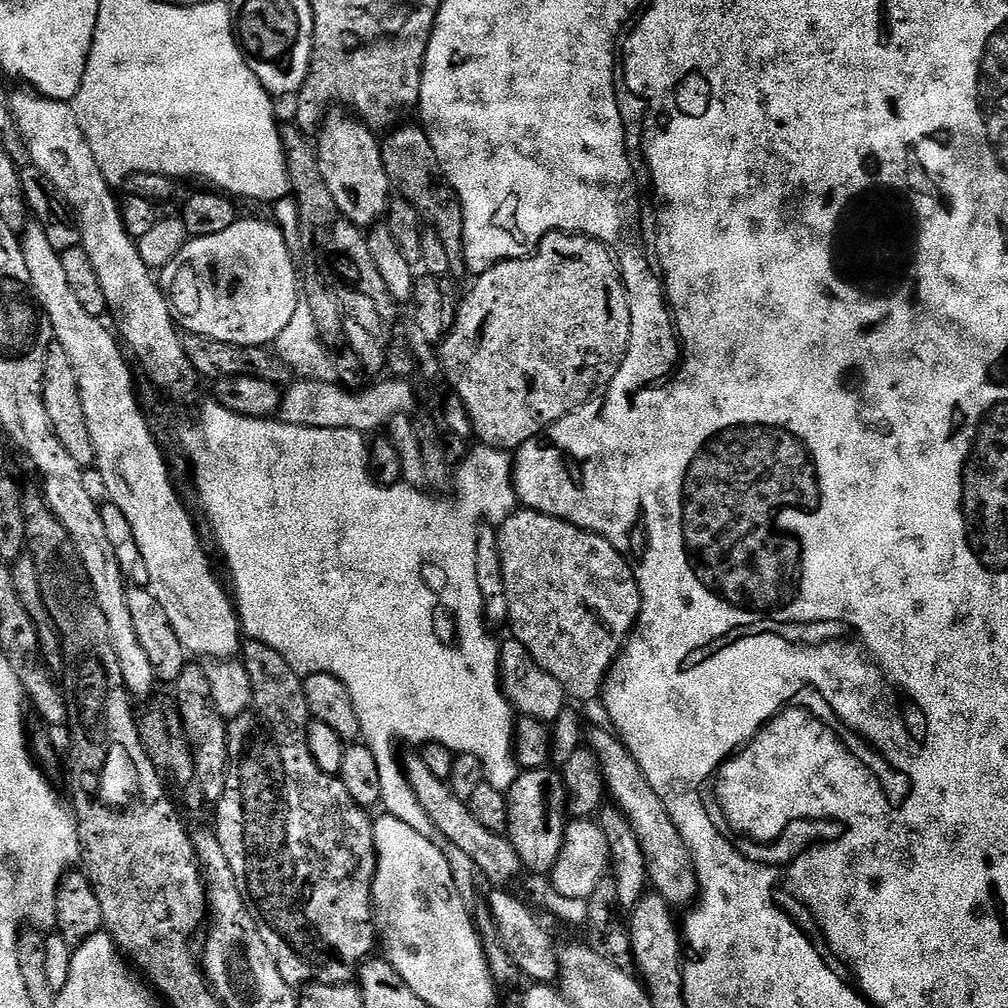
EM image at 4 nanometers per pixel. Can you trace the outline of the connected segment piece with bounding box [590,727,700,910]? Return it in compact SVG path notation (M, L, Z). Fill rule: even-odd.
M605 728L593 730L590 747L602 766L607 795L611 803L620 808L622 814L626 814L634 835L638 838L638 846L642 846L642 854L646 854L651 887L666 898L666 902L673 909L687 909L696 903L700 895L700 877L696 874L696 863L692 861L682 834L678 834L678 826L674 826L664 800L654 794L654 786L650 786L634 754L630 754L630 750L615 731Z

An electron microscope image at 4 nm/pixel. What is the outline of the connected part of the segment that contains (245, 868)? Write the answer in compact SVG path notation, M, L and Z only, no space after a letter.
M248 640L243 645L242 663L250 674L252 707L242 713L237 720L228 724L228 777L226 778L226 790L222 794L219 804L214 808L216 837L222 846L222 854L226 854L247 899L254 905L255 911L259 913L262 920L262 915L264 915L265 921L263 920L263 923L265 925L268 923L276 931L262 931L262 940L266 942L266 948L270 950L270 954L278 966L278 974L282 974L282 978L286 978L286 982L293 986L351 984L357 979L357 966L363 964L373 955L372 947L377 947L378 944L378 933L372 907L372 883L376 877L373 817L362 806L358 806L358 802L354 802L354 798L350 798L346 786L342 786L339 775L324 773L311 756L308 745L310 713L304 693L304 681L300 673L292 669L290 662L286 662L286 658L282 658L282 654L278 654L278 650L270 650L270 646L257 640Z

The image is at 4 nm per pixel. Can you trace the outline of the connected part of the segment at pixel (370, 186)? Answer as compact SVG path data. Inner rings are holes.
M332 110L320 125L319 136L316 144L318 170L322 170L322 178L334 197L337 213L359 228L371 228L387 213L388 202L394 192L392 183L388 181L386 166L382 166L381 141L377 133L351 111Z

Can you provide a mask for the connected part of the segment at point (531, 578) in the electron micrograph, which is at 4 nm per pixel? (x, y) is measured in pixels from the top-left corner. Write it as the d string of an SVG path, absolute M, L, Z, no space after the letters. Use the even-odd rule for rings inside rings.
M517 510L496 533L502 558L502 578L506 578L508 595L508 623L511 635L576 700L592 700L601 695L608 671L628 643L632 629L640 618L640 587L632 573L628 559L593 532L531 510Z

